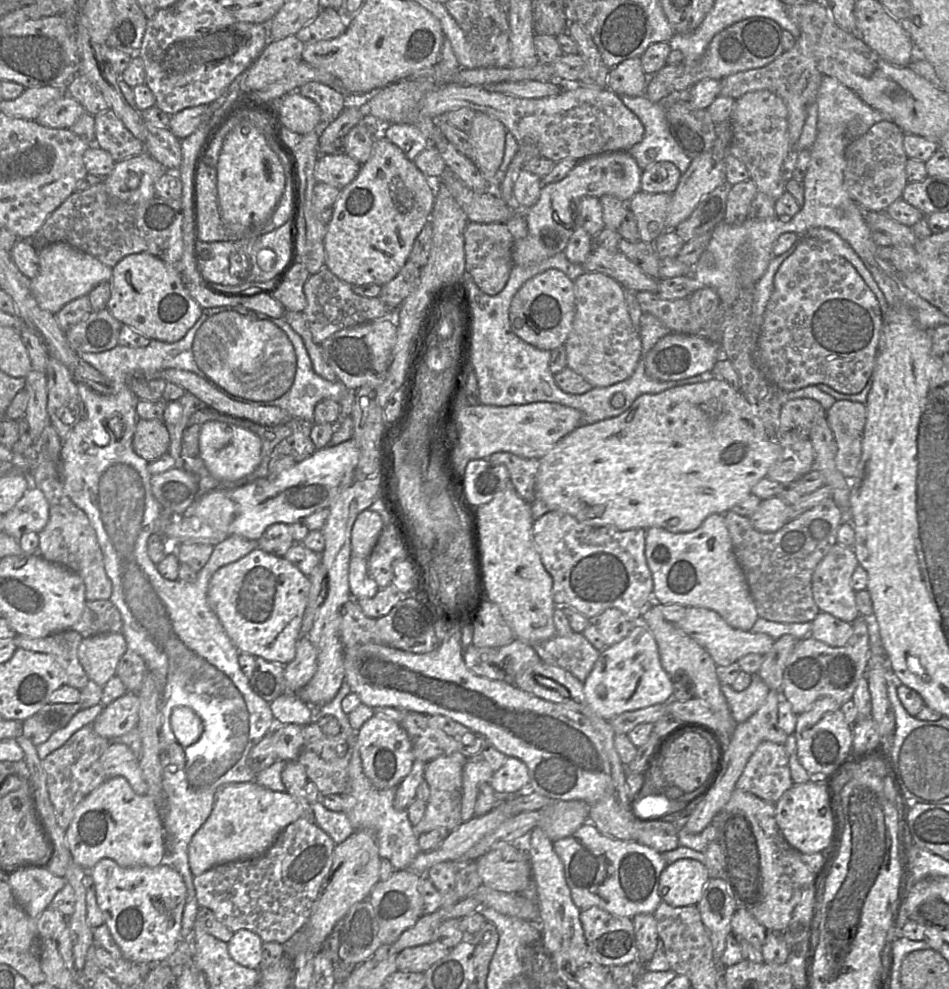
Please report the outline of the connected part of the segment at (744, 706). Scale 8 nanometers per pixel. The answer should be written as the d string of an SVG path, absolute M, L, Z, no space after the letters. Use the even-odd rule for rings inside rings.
M754 674L750 685L745 690L737 692L731 685L721 683L721 691L733 718L740 723L746 721L762 706L770 689L757 674Z

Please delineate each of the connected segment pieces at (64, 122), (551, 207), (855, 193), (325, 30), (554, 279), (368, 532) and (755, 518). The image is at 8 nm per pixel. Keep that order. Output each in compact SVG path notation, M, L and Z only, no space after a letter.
M65 95L46 104L36 121L49 128L69 129L84 113L86 111L79 102Z
M605 150L576 161L577 165L558 182L544 185L537 202L524 212L527 235L516 240L512 248L515 265L531 265L562 253L576 228L575 202L582 197L615 196L629 200L641 191L641 173L628 151Z
M884 120L871 126L866 133L849 141L845 147L844 180L846 188L862 210L884 212L897 199L902 199L905 186L909 183L906 176L908 157L903 147L904 131L891 120Z
M323 7L318 16L295 36L303 42L330 40L343 34L348 28L348 21L334 8Z
M548 269L528 279L514 295L509 308L512 332L528 344L548 351L564 345L574 315L574 282L557 269Z
M369 509L361 512L352 528L352 557L367 559L371 555L384 528L381 516Z
M779 496L762 499L756 511L749 516L755 529L775 532L791 519L790 505Z

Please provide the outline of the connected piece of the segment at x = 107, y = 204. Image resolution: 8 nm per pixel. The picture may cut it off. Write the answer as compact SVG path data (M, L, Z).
M103 181L86 190L74 191L46 219L29 241L36 248L64 242L88 253L113 268L122 258L149 253L177 265L183 254L183 213L180 199L154 197L149 201L126 203L108 195Z

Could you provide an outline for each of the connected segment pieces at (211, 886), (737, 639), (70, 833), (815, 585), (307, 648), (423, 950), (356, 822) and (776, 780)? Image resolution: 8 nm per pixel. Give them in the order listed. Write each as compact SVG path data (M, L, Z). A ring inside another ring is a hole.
M301 816L295 822L289 824L279 834L274 844L262 856L254 859L222 863L212 867L200 875L194 876L193 885L199 908L205 907L210 909L214 913L217 920L229 928L233 933L240 929L247 929L259 935L263 942L278 942L280 944L284 944L308 922L312 914L313 907L322 892L326 879L328 878L328 873L333 862L335 846L336 844L332 838L324 830L322 830L315 821L305 816Z
M687 607L684 617L674 624L704 647L717 666L728 666L750 653L764 655L775 642L768 634L733 628L717 612L703 607Z
M123 777L105 780L88 794L74 811L66 832L66 842L73 860L85 870L91 869L101 859L112 859L122 867L156 867L163 863L165 854L163 827L153 801L146 795L137 795Z
M835 544L816 566L812 575L812 594L821 612L827 612L834 617L853 622L861 617L855 602L855 593L851 587L851 577L859 566L855 553L851 548Z
M307 636L297 642L294 659L284 666L286 692L297 694L317 670L317 650Z
M437 942L405 948L397 954L396 966L398 971L424 973L449 952L449 948Z
M344 681L335 697L327 704L320 707L321 716L336 718L352 749L348 764L348 788L343 795L344 813L350 820L353 830L366 830L374 834L381 858L391 862L394 870L408 869L413 859L420 853L418 837L413 832L413 826L408 819L407 810L398 810L393 805L396 788L378 789L365 776L362 769L360 753L357 745L357 733L350 726L348 716L343 712L342 701L351 693L349 685Z
M766 741L749 758L735 788L775 804L793 784L785 745Z

